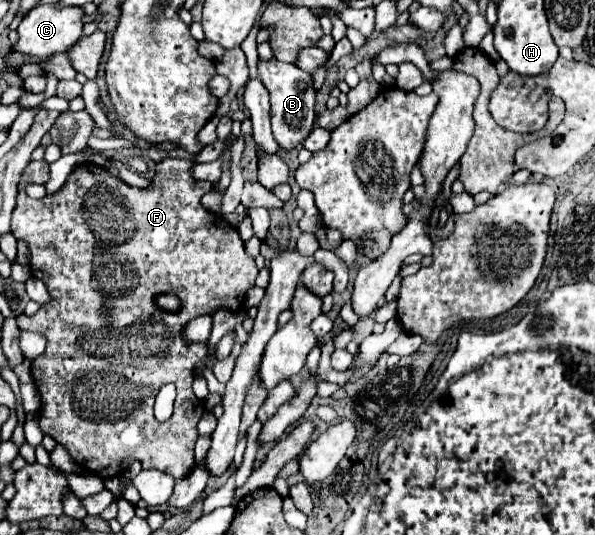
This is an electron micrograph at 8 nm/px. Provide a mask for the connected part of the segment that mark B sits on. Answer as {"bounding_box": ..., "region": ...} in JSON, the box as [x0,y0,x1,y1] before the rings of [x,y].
{"bounding_box":[258,57,316,149],"region":[[[272,57],[270,61],[264,59],[258,61],[258,79],[270,91],[270,103],[272,103],[270,117],[272,117],[274,139],[280,143],[280,147],[292,149],[302,139],[306,139],[306,135],[312,131],[312,123],[316,117],[314,113],[316,89],[314,89],[312,75],[308,71],[302,71],[294,63],[282,63]]]}

